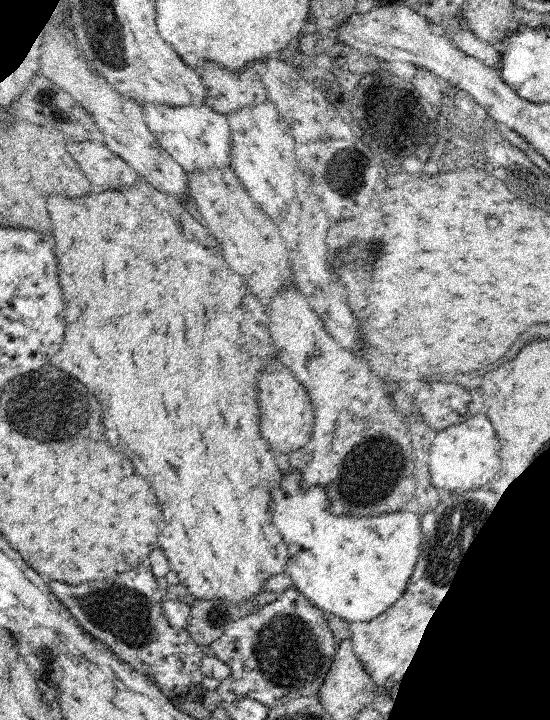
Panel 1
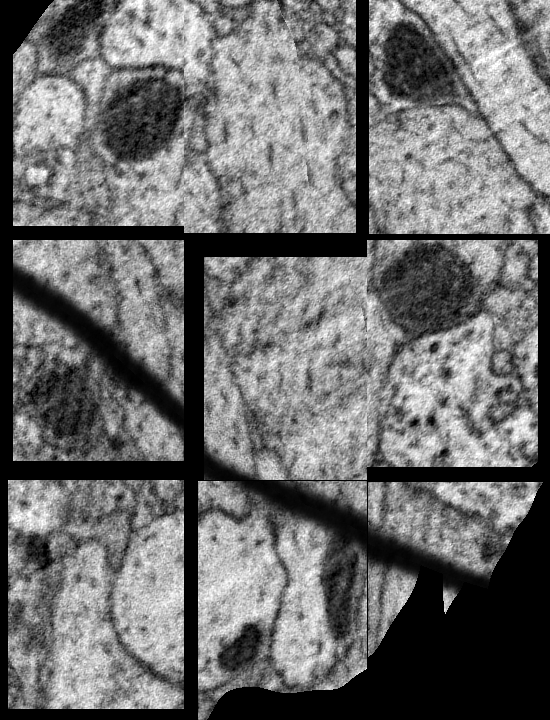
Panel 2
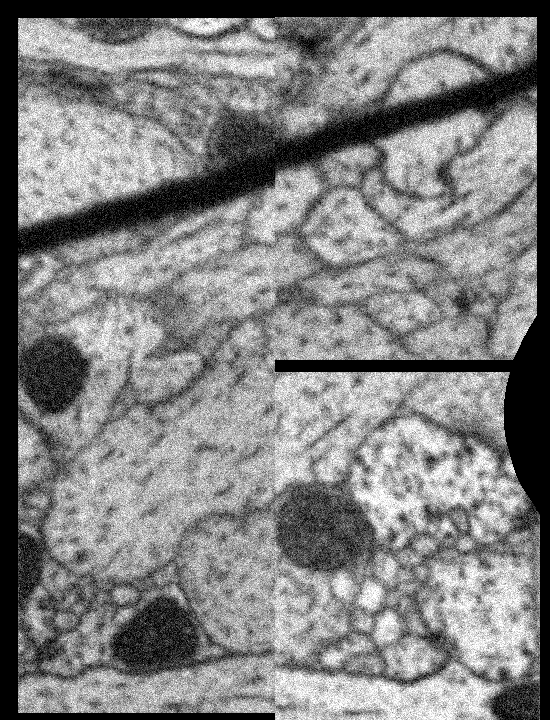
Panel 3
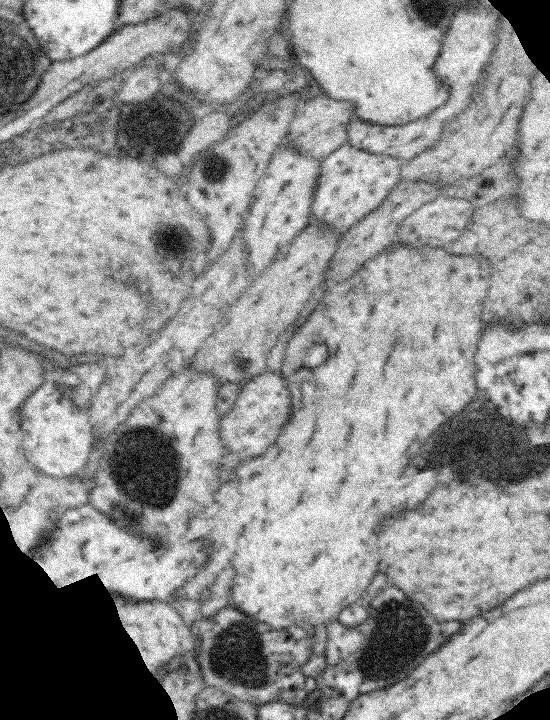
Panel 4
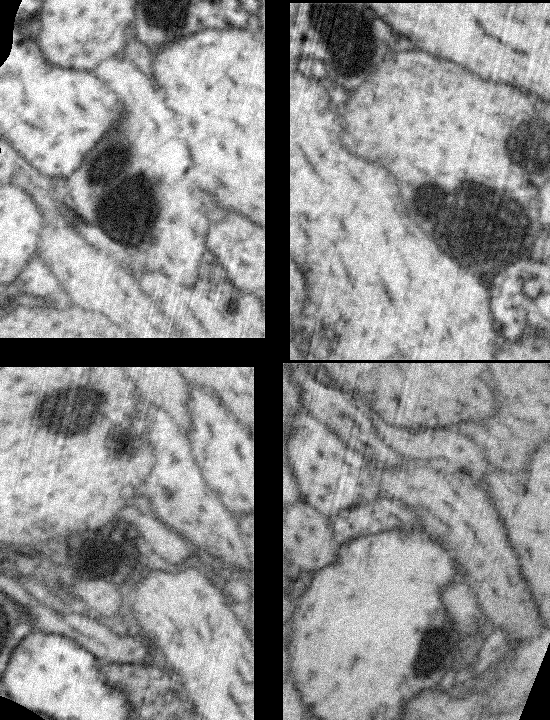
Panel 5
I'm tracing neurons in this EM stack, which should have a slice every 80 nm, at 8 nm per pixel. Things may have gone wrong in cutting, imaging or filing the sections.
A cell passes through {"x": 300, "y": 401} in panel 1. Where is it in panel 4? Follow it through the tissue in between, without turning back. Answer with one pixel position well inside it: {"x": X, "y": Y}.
{"x": 260, "y": 412}

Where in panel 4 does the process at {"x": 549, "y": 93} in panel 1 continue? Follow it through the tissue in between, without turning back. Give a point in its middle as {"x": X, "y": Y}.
{"x": 69, "y": 19}

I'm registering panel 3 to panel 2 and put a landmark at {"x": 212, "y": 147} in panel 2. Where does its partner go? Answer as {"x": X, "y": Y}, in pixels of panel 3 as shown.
{"x": 132, "y": 418}

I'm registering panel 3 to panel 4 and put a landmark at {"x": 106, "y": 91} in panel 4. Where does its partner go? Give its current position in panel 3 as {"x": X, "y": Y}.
{"x": 211, "y": 86}

